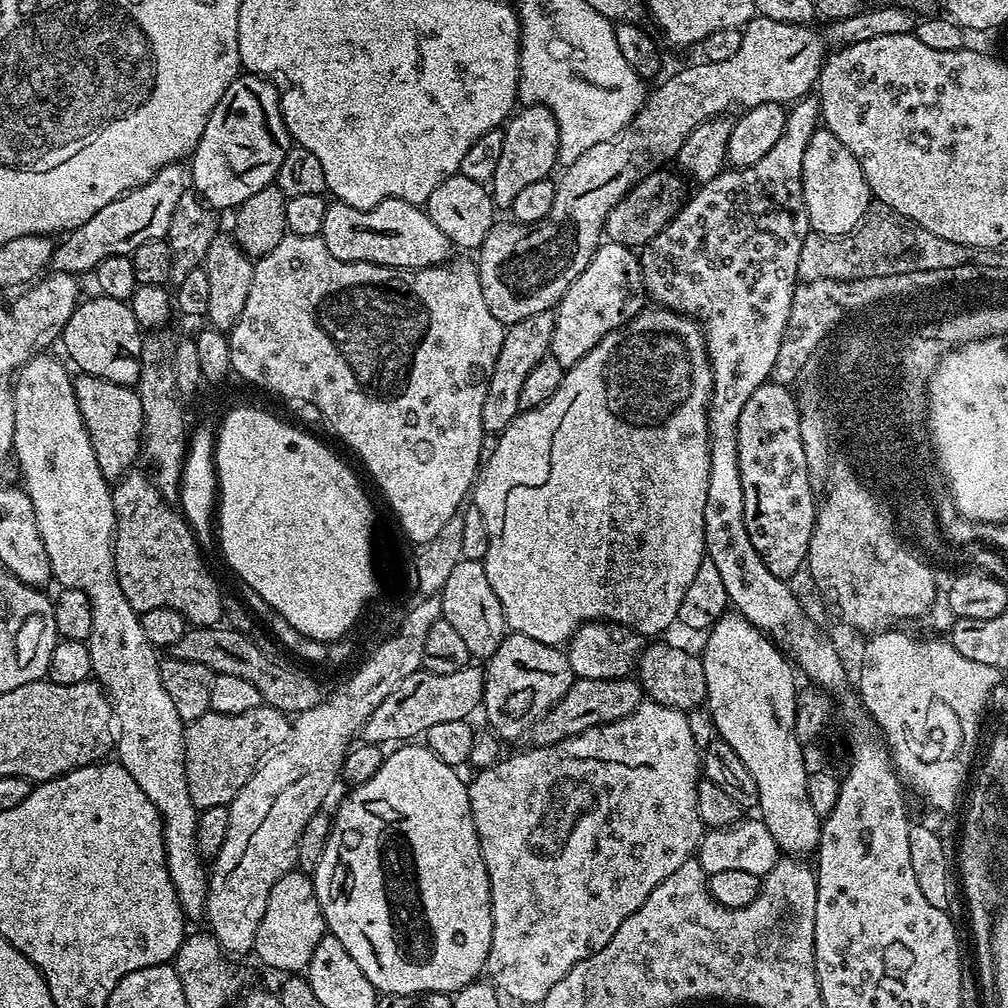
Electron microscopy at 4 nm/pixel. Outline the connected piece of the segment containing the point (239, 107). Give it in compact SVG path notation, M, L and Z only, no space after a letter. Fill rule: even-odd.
M243 73L227 87L207 119L206 130L190 158L191 185L209 207L216 210L235 209L251 195L273 185L278 169L291 147L292 139L282 116L280 94L276 85L256 73Z

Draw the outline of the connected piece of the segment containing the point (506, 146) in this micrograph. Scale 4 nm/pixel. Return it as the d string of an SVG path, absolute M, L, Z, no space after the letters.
M529 104L521 107L503 125L503 129L502 155L498 157L494 178L490 181L490 191L497 209L508 210L511 209L515 196L527 184L547 180L553 175L552 167L557 167L558 164L560 127L549 108L541 104Z

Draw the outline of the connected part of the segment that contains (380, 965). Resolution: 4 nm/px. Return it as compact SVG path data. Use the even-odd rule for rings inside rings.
M404 742L393 747L385 755L382 766L370 782L362 782L351 789L352 792L340 804L340 809L332 816L330 838L326 842L326 850L322 850L316 871L311 873L312 884L316 887L318 902L322 906L324 923L327 931L362 966L362 974L370 978L377 993L389 996L415 996L422 992L442 992L455 994L477 979L476 976L485 971L490 954L490 938L492 937L492 899L490 898L490 882L486 874L486 862L482 858L482 850L478 842L478 834L474 826L474 818L470 810L468 784L459 776L457 769L451 764L442 762L429 748L420 742Z

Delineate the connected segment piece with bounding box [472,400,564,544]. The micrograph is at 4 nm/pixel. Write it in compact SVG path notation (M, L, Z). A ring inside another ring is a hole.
M548 400L539 407L523 409L508 423L497 437L494 453L485 457L477 481L473 485L472 504L485 519L490 544L500 540L500 532L504 532L504 516L508 516L508 496L512 492L520 492L520 488L544 488L548 484L548 476L552 476L552 444L556 444L556 432L560 432L560 424L564 424L564 416L544 416L544 412L552 412L548 408Z

